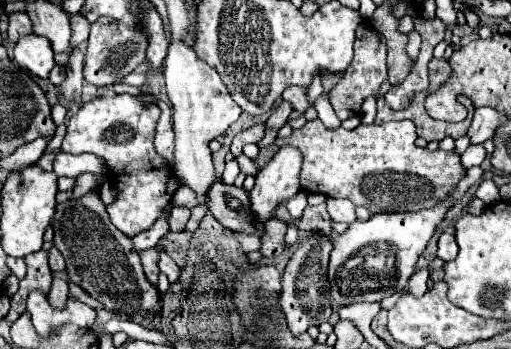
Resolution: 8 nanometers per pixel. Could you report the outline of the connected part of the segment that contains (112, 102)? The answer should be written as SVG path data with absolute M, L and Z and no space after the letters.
M119 94L95 98L83 104L79 112L71 116L61 146L69 154L89 152L105 160L109 176L117 186L117 196L107 206L107 212L111 222L129 238L149 230L171 204L171 198L179 188L179 180L173 176L169 162L153 146L159 116L159 106L145 106L137 96Z

